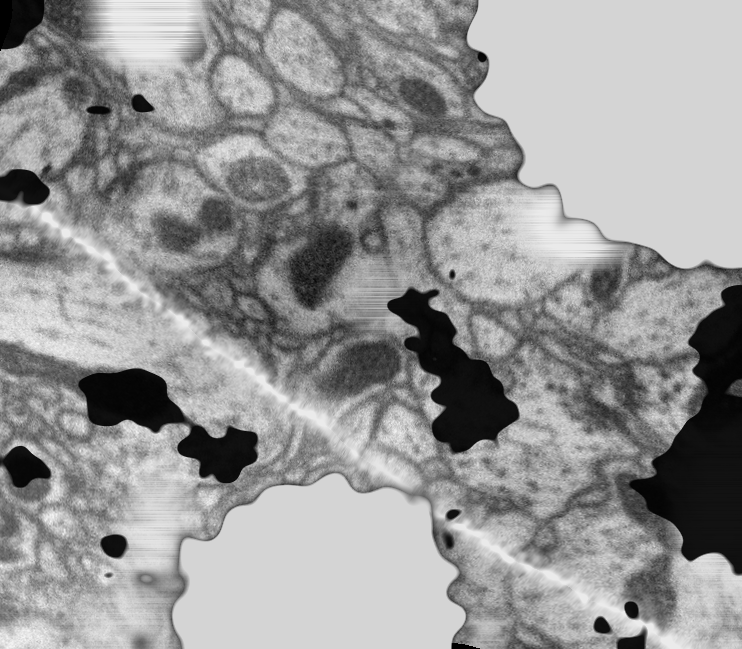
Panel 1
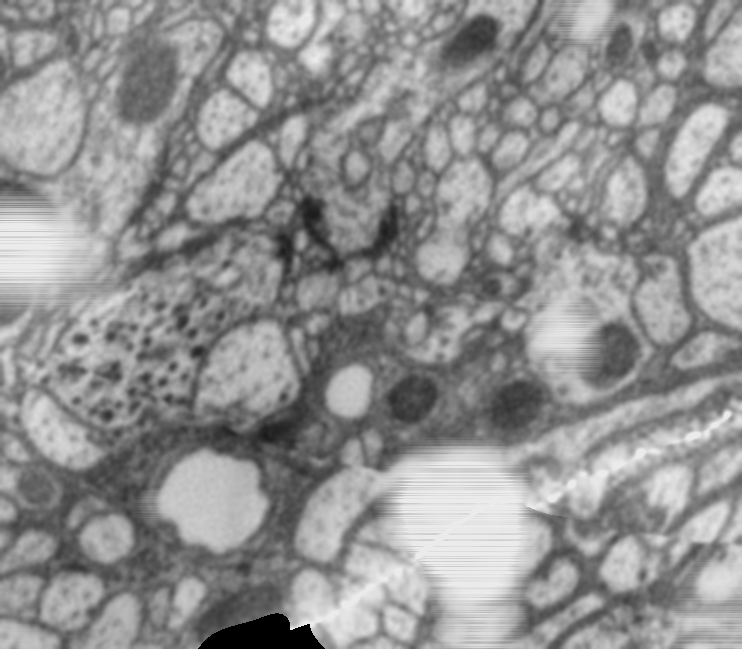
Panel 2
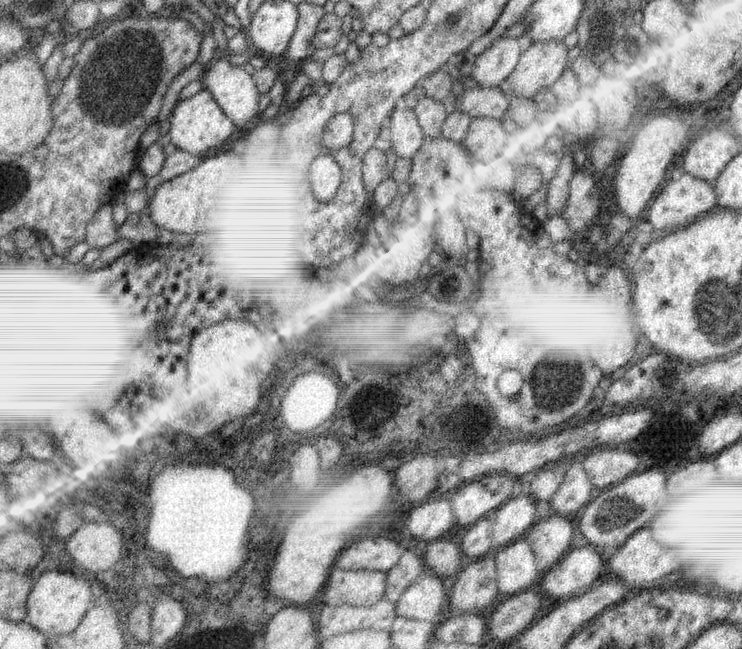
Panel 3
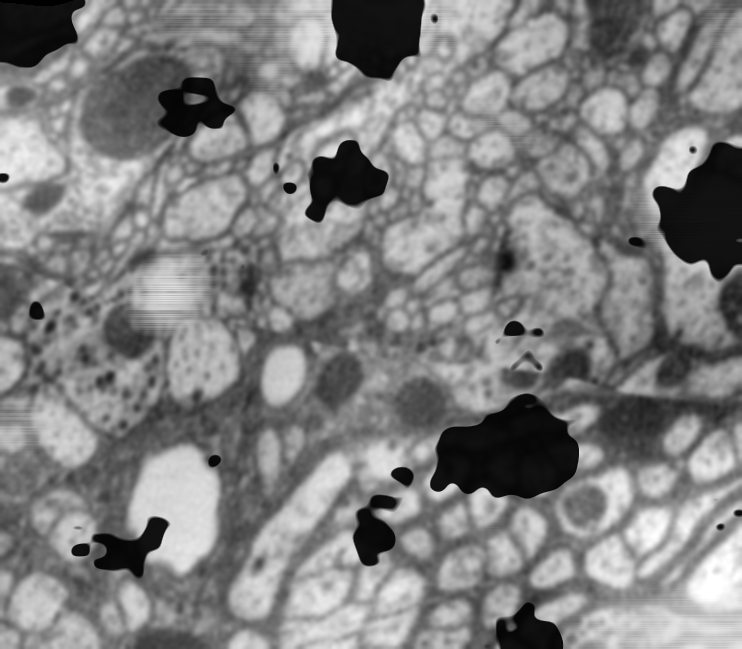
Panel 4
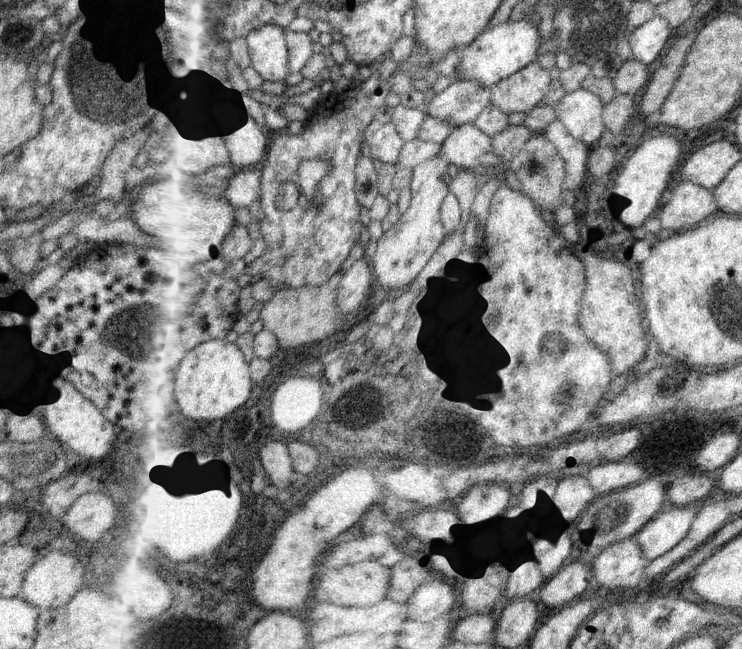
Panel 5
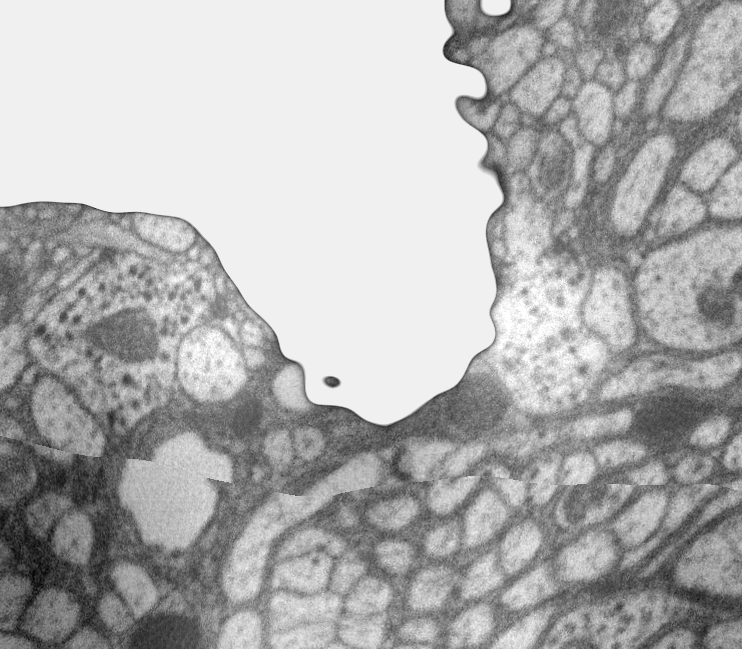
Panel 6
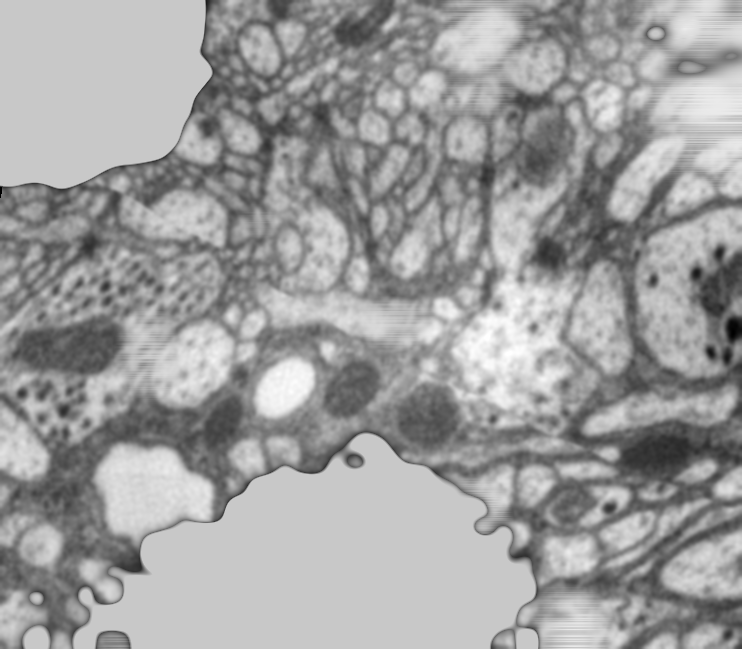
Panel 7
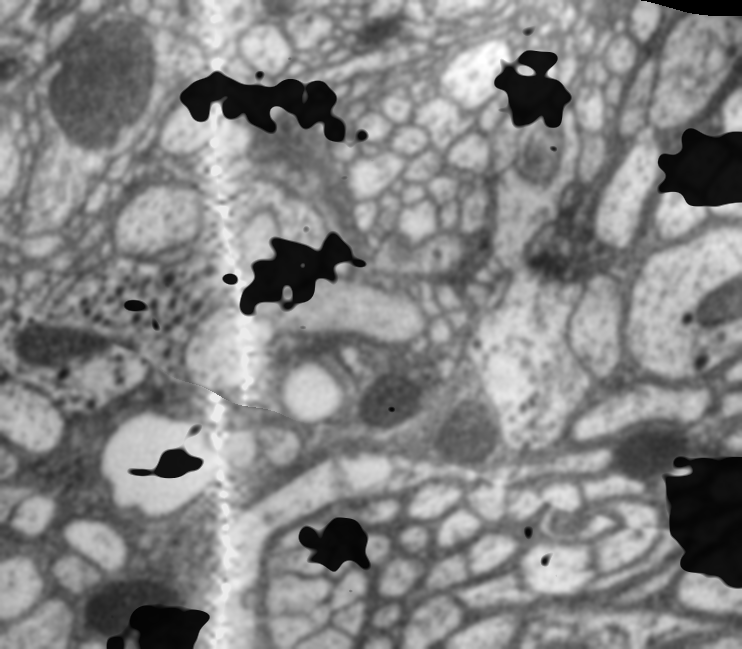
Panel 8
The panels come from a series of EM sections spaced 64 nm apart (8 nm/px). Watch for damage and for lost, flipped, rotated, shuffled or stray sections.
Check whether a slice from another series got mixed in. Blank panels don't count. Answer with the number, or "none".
1

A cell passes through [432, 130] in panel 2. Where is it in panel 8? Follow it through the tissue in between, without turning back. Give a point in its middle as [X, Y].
[374, 129]

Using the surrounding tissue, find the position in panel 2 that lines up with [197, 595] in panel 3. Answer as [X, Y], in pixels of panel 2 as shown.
[209, 564]

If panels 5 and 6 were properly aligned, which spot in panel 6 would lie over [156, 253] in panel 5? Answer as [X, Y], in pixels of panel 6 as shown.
[153, 259]

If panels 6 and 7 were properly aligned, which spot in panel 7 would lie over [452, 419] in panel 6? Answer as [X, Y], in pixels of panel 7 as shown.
[409, 432]

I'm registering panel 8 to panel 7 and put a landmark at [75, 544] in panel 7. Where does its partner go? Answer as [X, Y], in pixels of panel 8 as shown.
[78, 512]

